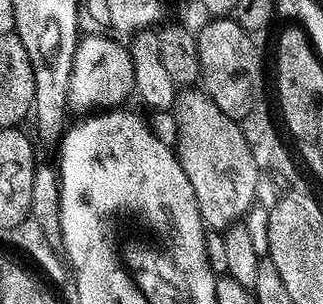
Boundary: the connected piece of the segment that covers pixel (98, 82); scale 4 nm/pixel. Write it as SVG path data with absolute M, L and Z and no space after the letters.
M107 33L100 34L84 34L79 42L75 45L75 56L71 65L71 80L69 81L67 89L67 103L70 106L75 106L79 111L89 111L91 113L95 110L94 107L101 107L97 109L115 109L123 103L127 98L132 98L135 90L135 78L133 77L133 63L131 61L130 50L126 46L123 47L119 43L118 38L112 37Z

